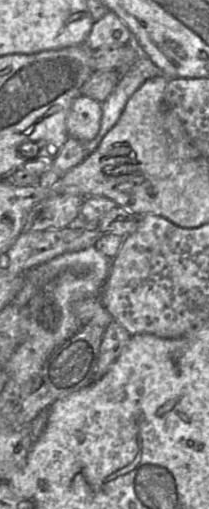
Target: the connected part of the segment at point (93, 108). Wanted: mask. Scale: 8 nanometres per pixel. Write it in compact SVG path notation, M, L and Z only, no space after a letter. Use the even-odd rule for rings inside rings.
M78 96L66 118L68 135L85 143L97 136L101 121L101 104L91 97Z

